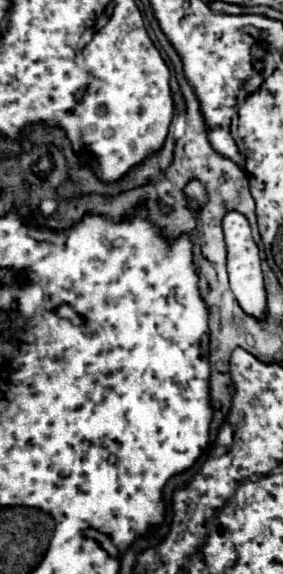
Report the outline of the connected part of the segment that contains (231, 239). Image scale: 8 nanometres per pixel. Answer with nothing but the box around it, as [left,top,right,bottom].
[222,213,266,321]

